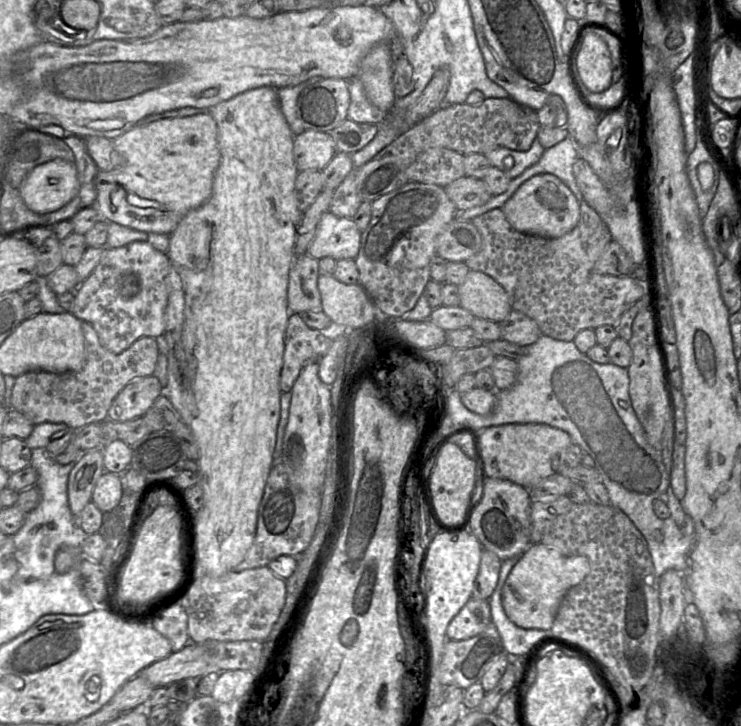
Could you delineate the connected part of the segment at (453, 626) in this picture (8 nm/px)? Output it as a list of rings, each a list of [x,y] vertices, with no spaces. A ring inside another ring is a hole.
[[[471,597],[449,623],[446,629],[447,639],[454,641],[470,639],[483,632],[491,622],[488,600]]]

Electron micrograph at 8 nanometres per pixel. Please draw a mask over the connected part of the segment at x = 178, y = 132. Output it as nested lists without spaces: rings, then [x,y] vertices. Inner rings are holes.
[[[209,112],[163,118],[134,126],[112,140],[123,164],[110,172],[100,173],[97,198],[92,207],[96,208],[100,219],[146,233],[170,235],[189,211],[203,205],[212,194],[214,176],[221,159],[217,135],[217,123]]]

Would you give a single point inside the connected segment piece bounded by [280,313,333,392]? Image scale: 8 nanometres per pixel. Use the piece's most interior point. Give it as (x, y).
(303, 344)

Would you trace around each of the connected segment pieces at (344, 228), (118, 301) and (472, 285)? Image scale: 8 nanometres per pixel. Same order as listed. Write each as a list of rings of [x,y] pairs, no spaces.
[[[328,211],[320,219],[307,254],[317,260],[324,257],[336,261],[355,260],[360,248],[361,233],[353,219],[338,217]]]
[[[134,241],[118,248],[104,247],[94,271],[74,290],[72,314],[90,323],[101,345],[119,354],[141,337],[156,338],[166,330],[167,277],[170,260],[147,241]]]
[[[470,270],[458,291],[460,306],[475,317],[500,323],[513,310],[504,288],[483,272]]]

